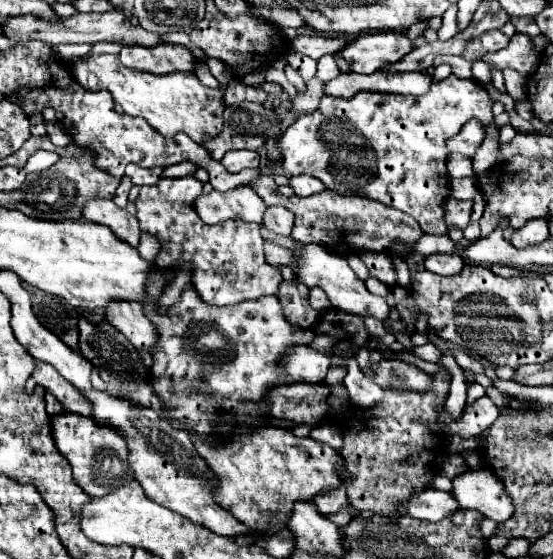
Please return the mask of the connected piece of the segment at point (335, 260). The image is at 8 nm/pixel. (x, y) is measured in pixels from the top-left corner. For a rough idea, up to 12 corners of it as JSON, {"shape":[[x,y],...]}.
{"shape":[[264,239],[272,267],[294,269],[332,307],[386,319],[386,299],[338,253],[310,243],[300,249]]}

